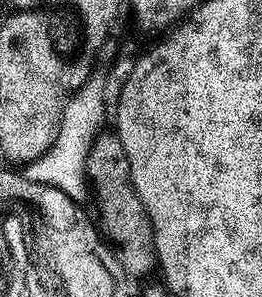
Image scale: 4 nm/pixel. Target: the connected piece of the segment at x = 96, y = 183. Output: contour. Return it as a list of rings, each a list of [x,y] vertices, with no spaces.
[[[101,132],[95,137],[86,160],[86,181],[89,193],[94,193],[94,210],[98,232],[109,246],[120,268],[131,279],[138,278],[156,262],[154,229],[148,220],[148,212],[132,184],[128,156],[117,133]]]

